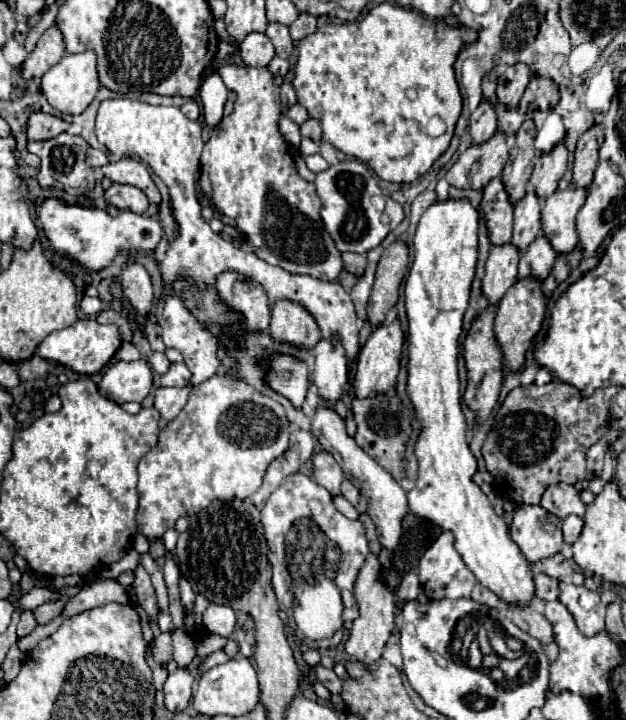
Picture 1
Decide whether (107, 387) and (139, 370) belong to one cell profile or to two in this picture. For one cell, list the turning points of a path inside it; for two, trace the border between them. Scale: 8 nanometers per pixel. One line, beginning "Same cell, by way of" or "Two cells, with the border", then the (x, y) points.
Same cell, by way of (122, 370)

